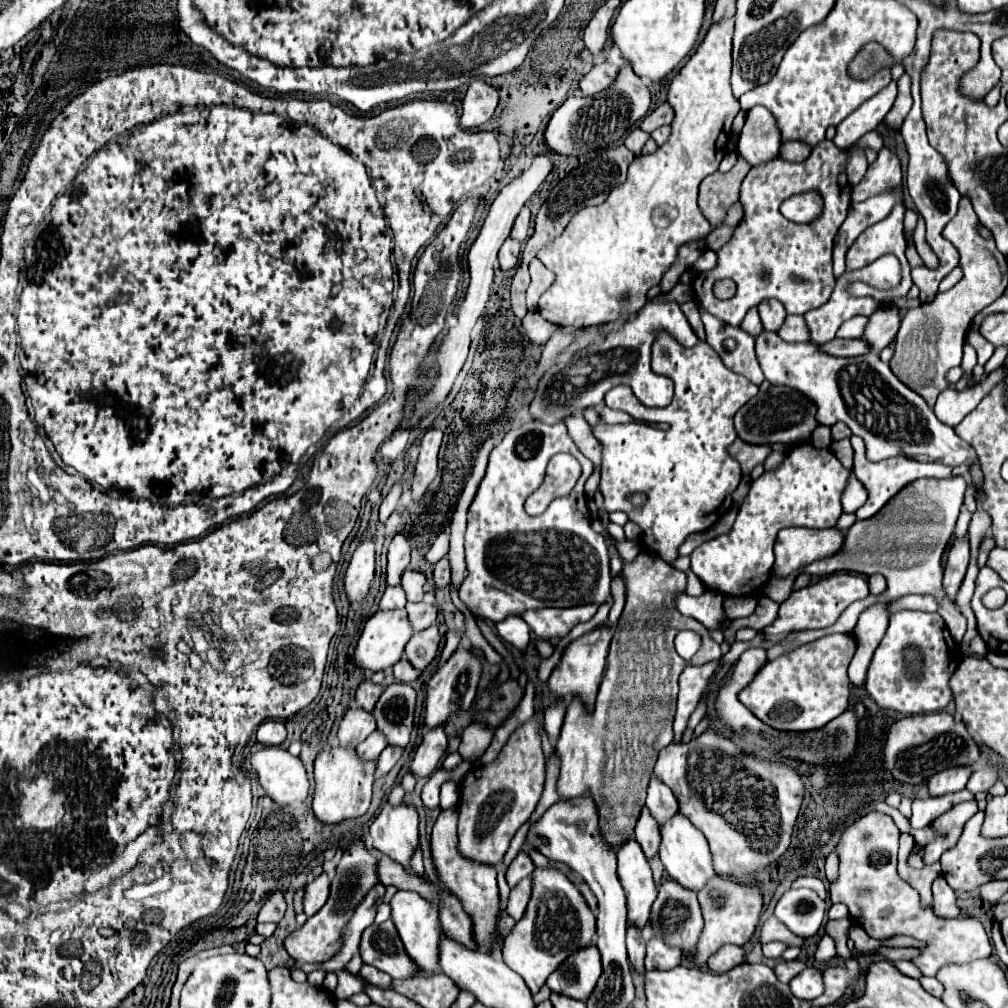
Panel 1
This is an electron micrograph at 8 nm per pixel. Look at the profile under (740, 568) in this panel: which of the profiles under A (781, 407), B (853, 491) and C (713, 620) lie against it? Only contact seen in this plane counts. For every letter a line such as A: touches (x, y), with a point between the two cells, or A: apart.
A: touches (798, 442)
B: touches (844, 492)
C: touches (717, 590)

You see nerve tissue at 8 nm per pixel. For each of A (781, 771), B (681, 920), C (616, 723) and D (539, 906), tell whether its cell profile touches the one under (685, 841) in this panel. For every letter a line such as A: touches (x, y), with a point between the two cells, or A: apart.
A: touches (704, 837)
B: touches (682, 885)
C: apart
D: apart

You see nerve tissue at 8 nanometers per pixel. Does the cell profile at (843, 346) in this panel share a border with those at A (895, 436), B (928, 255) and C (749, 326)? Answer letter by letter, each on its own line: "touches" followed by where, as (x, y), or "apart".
A: touches (841, 356)
B: apart
C: apart

